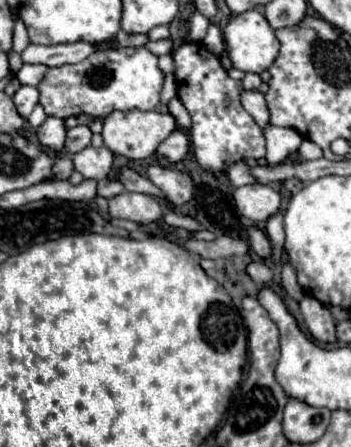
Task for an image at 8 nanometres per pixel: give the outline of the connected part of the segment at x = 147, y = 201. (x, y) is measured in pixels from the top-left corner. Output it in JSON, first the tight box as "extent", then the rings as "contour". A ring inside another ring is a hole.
{"extent":[109,192,163,222],"contour":[[[123,192],[117,198],[109,198],[109,214],[133,222],[157,222],[163,218],[163,208],[153,196]]]}

